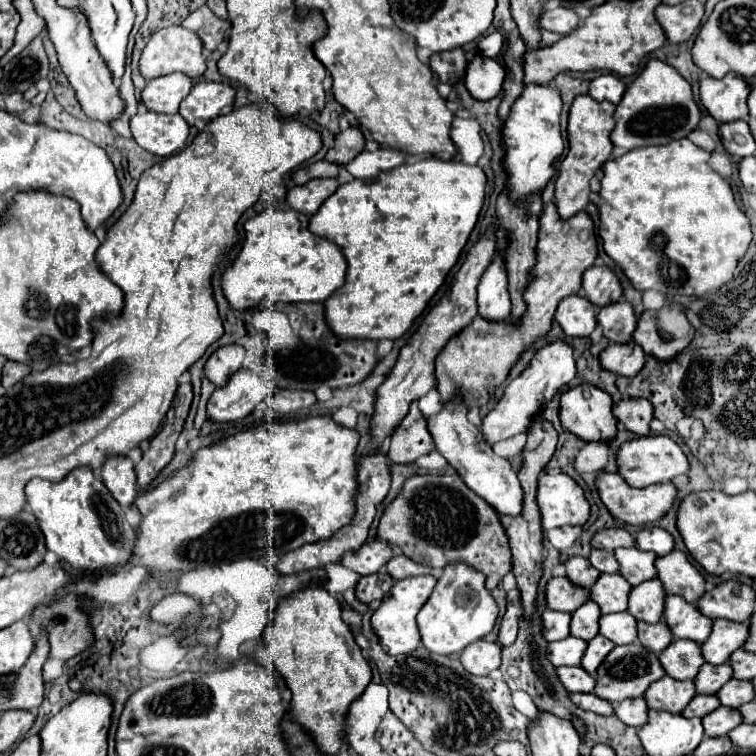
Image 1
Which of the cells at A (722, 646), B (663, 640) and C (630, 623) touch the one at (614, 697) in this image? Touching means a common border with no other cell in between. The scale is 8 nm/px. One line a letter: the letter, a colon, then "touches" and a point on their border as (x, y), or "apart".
A: apart
B: touches (647, 647)
C: touches (627, 643)

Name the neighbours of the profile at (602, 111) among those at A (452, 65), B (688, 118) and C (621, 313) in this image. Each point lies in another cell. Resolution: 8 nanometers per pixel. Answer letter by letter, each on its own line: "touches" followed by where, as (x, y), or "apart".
A: apart
B: touches (613, 127)
C: apart

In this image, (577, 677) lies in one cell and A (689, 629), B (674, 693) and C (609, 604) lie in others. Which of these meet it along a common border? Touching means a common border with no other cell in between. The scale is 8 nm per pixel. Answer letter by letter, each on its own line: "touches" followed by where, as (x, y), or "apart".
A: apart
B: apart
C: apart

